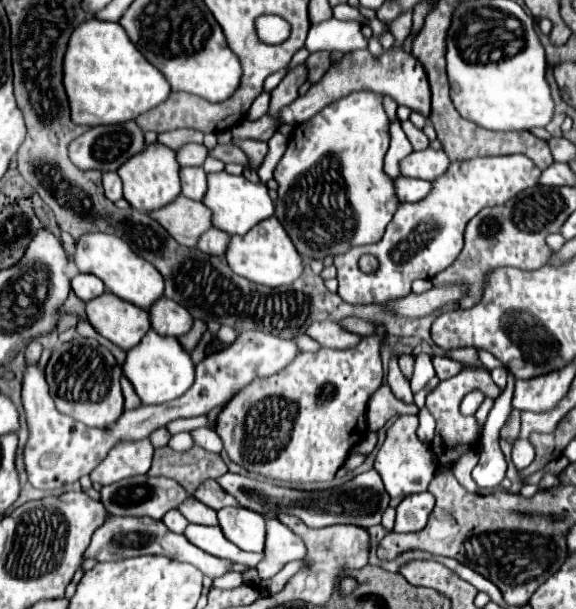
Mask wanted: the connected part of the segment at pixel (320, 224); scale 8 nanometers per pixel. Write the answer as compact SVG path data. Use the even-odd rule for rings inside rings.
M354 91L336 103L324 107L322 113L312 117L312 123L296 125L288 137L288 149L274 169L274 181L278 183L276 217L290 235L304 261L334 257L346 253L350 247L370 245L382 239L386 225L392 221L398 199L394 195L392 179L384 173L384 155L390 145L388 115L382 107L382 97L371 91Z

